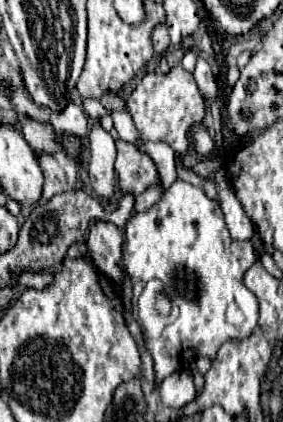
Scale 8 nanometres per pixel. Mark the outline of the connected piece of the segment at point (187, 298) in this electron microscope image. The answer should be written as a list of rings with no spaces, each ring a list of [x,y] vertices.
[[[177,179],[163,193],[163,199],[157,201],[149,211],[135,213],[127,221],[123,263],[127,267],[135,293],[139,293],[139,289],[143,289],[143,285],[149,279],[157,277],[167,293],[163,289],[157,291],[155,311],[159,315],[169,315],[171,313],[167,307],[169,301],[179,305],[179,317],[169,327],[165,327],[165,333],[159,339],[149,339],[145,343],[155,363],[155,383],[161,385],[163,377],[169,377],[189,359],[197,359],[197,357],[213,359],[217,349],[225,341],[245,339],[251,335],[251,331],[257,327],[259,305],[257,305],[255,295],[243,285],[243,273],[255,263],[255,259],[257,257],[255,257],[251,241],[233,241],[229,237],[219,203],[209,199],[201,187],[195,187],[181,179]]]

